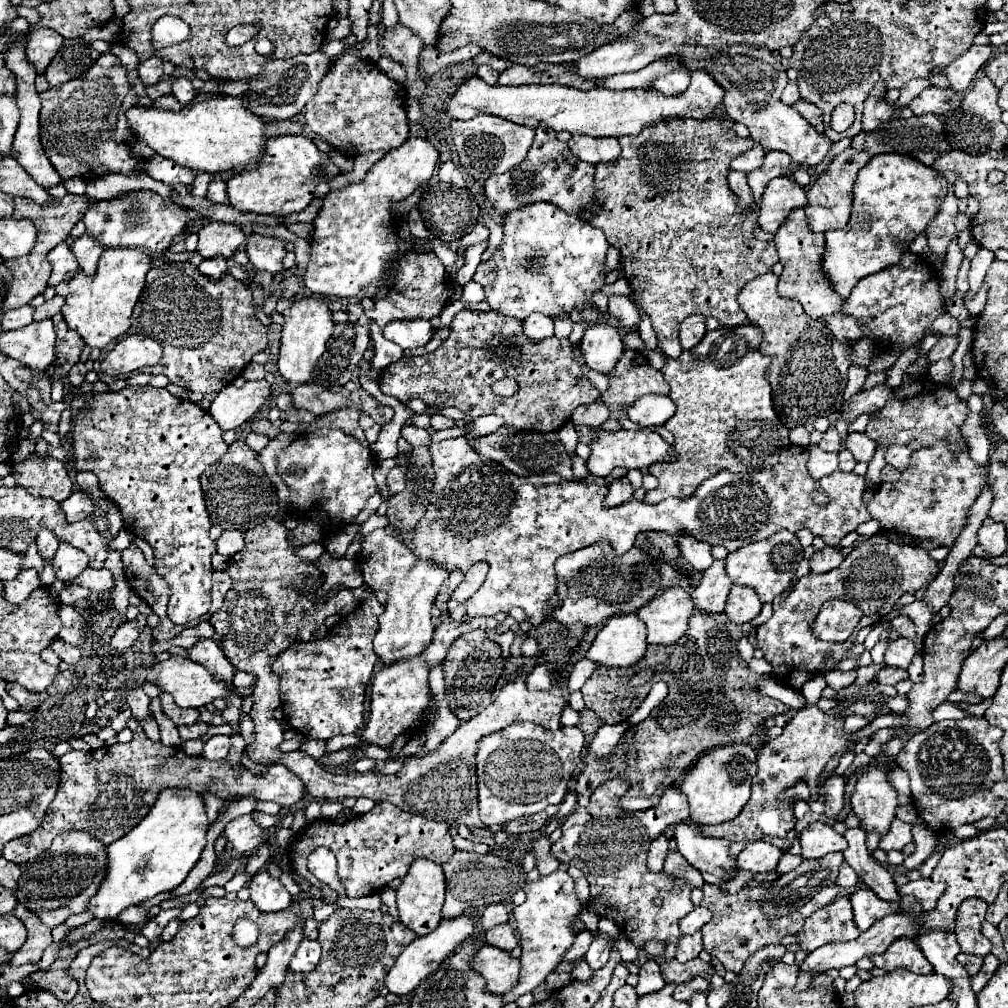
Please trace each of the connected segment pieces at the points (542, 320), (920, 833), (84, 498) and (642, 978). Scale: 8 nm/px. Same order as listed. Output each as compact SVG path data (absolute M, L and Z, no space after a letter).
M530 314L524 320L524 332L532 340L544 340L554 336L554 322L550 316L544 314Z
M914 820L912 832L914 832L916 852L902 862L902 866L904 866L906 870L918 868L918 866L936 850L936 846L938 846L938 834L934 834L932 830L926 830L926 826L924 826L920 820Z
M74 492L70 498L64 500L64 516L66 516L66 522L70 524L88 518L92 512L94 512L94 504L88 498L88 494Z
M648 960L646 964L640 966L640 972L638 972L638 994L640 996L646 996L646 994L652 994L656 990L662 990L664 988L664 980L660 976L660 968L658 968L658 962L656 960Z

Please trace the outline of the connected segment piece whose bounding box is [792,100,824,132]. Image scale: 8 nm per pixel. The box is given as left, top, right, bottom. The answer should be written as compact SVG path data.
M798 100L794 106L792 106L796 112L800 112L800 116L804 116L818 132L824 130L824 122L822 122L822 112L818 106L806 102L806 100Z

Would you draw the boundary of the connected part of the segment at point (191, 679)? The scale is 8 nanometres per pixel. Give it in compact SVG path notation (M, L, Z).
M172 656L170 660L166 662L158 662L152 666L152 670L148 672L148 682L160 686L164 692L170 692L176 700L178 706L182 708L200 708L200 706L206 706L206 704L212 704L214 700L224 700L228 702L230 698L244 698L242 694L238 694L236 686L230 684L230 682L222 682L218 678L214 678L210 674L210 670L206 670L202 664L198 662L192 662L188 658L182 658L182 656Z

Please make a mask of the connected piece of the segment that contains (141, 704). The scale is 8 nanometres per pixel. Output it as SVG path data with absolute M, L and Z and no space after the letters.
M136 688L128 694L128 708L132 710L132 716L138 720L138 722L144 722L144 720L150 720L154 718L152 712L150 712L150 698L144 694L142 688Z

